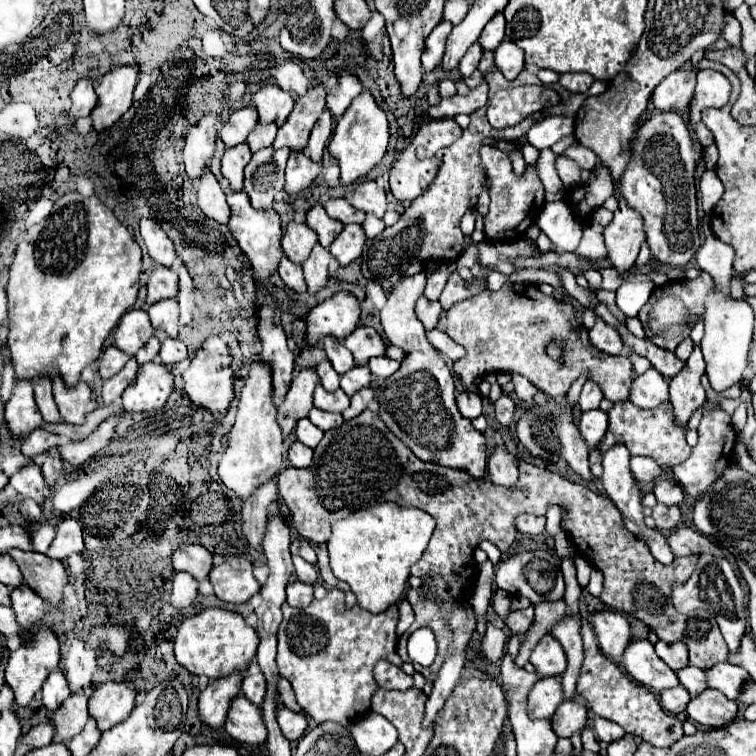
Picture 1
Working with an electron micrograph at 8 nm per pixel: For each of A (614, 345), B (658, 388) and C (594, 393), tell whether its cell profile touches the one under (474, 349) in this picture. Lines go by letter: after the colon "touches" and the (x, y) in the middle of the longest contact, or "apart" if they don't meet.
A: touches (599, 349)
B: touches (629, 388)
C: touches (598, 385)

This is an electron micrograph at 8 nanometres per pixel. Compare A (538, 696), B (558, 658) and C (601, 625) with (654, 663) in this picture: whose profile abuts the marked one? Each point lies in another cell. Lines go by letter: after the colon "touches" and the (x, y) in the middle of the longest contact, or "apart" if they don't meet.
A: apart
B: apart
C: touches (624, 650)

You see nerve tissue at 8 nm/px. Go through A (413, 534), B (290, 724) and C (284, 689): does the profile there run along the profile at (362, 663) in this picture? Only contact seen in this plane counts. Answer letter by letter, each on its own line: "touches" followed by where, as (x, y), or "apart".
A: touches (376, 613)
B: touches (307, 718)
C: touches (293, 692)

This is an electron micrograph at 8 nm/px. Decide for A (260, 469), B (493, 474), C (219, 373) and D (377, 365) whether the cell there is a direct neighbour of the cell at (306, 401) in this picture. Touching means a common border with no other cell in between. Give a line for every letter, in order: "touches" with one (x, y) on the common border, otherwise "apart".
A: touches (279, 425)
B: apart
C: apart
D: apart

